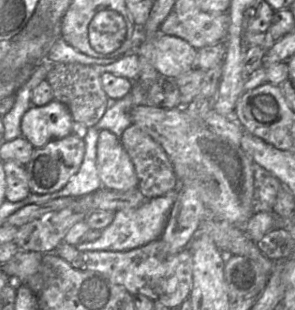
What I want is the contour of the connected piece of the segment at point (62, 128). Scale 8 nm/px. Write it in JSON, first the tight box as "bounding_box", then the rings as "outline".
{"bounding_box":[21,100,73,148],"outline":[[[57,100],[43,106],[32,106],[21,120],[22,137],[29,141],[33,147],[41,148],[55,140],[72,135],[73,118],[67,106]]]}

